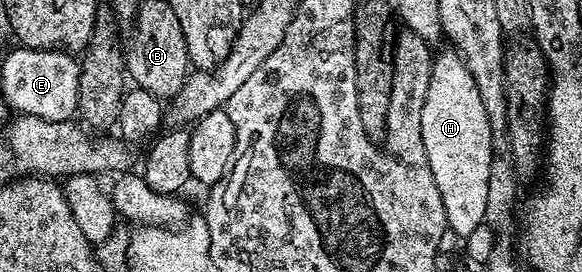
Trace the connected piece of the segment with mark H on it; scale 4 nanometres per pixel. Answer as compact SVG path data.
M454 49L446 50L440 55L438 52L431 60L429 93L425 93L425 105L421 108L421 141L425 141L425 157L429 157L433 181L437 181L437 189L441 189L447 230L465 241L473 229L484 226L489 169L497 152L473 73L469 73L465 61Z

